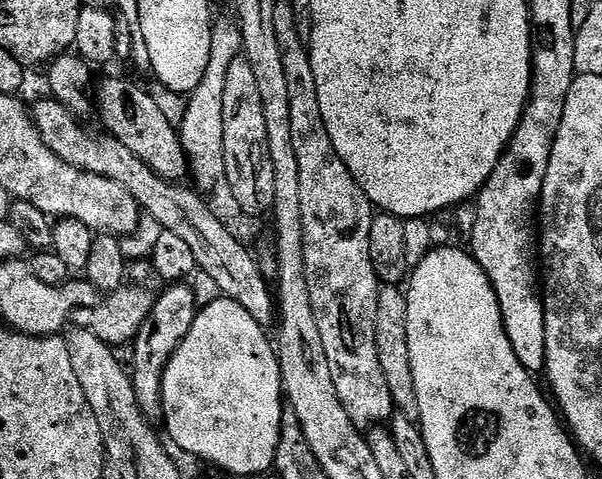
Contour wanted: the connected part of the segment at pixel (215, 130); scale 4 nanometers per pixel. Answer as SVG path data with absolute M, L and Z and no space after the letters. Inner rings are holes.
M231 18L216 19L211 29L209 66L205 66L205 78L201 78L201 82L197 82L197 86L189 94L187 108L183 111L183 119L177 124L179 140L183 143L183 153L187 156L190 179L195 179L196 186L194 187L203 194L213 191L225 180L225 150L223 149L225 74L229 74L229 66L242 53L242 50L243 39L239 33L238 23Z

